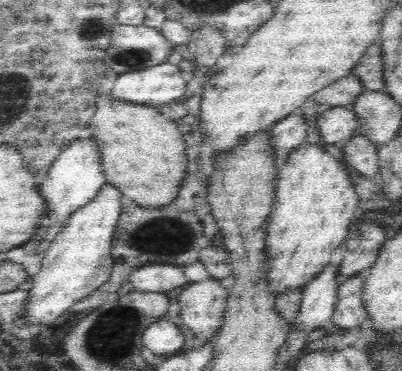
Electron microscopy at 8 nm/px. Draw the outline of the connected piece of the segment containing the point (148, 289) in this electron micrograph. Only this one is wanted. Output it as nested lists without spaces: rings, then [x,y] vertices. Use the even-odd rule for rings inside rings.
[[[148,265],[134,271],[128,277],[127,283],[132,287],[132,292],[166,294],[171,289],[190,285],[190,280],[184,272],[182,266]]]

